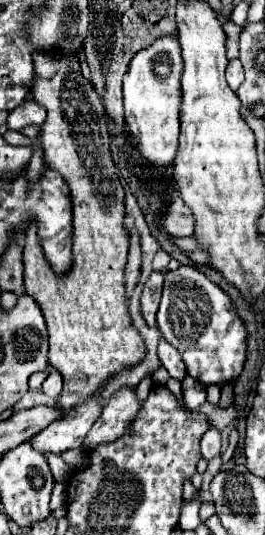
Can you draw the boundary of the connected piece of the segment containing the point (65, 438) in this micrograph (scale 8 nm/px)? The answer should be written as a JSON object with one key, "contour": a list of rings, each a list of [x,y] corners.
{"contour":[[[90,398],[88,402],[74,408],[64,420],[58,420],[56,424],[50,424],[44,428],[44,432],[36,434],[30,444],[34,450],[42,454],[56,454],[60,456],[66,450],[80,448],[84,442],[84,436],[100,416],[100,404],[98,398]]]}

